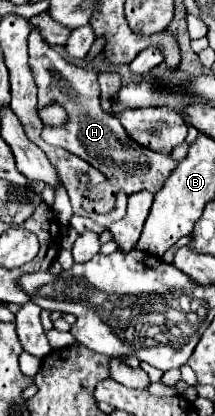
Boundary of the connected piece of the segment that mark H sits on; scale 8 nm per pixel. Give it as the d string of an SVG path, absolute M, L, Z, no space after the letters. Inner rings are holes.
M32 28L28 38L30 48L30 68L34 72L34 80L38 86L38 108L46 108L46 104L62 104L70 116L70 124L62 124L62 128L50 128L48 124L42 126L42 140L52 146L60 146L76 156L80 156L86 162L94 162L98 170L108 178L108 184L98 184L90 192L84 194L82 208L86 212L94 214L106 214L112 212L116 194L122 190L128 196L134 192L148 190L156 194L166 178L170 176L170 170L178 166L178 162L170 154L158 154L150 152L148 148L138 146L138 142L130 140L126 130L122 128L120 120L106 114L100 108L100 88L98 88L98 74L94 70L78 68L64 60L58 52L54 52L52 46L48 46L40 32ZM146 168L148 172L142 172ZM118 170L126 170L126 176L120 176Z

